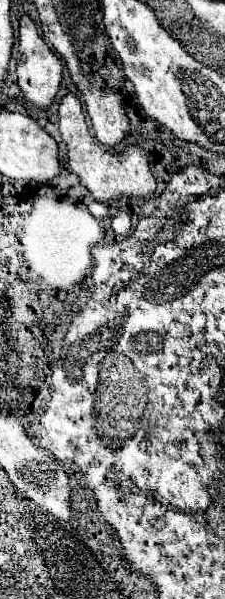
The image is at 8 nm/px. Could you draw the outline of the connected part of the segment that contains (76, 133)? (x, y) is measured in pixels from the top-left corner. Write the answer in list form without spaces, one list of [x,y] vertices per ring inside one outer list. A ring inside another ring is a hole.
[[[68,93],[60,99],[58,123],[60,123],[62,139],[68,145],[68,165],[72,169],[72,173],[76,173],[80,177],[82,185],[86,185],[90,189],[90,193],[94,195],[96,201],[106,203],[112,197],[122,197],[122,195],[146,197],[156,191],[156,181],[150,173],[150,155],[140,147],[126,147],[126,151],[116,153],[114,149],[102,145],[88,131],[84,113],[82,113],[82,105],[72,93]]]

